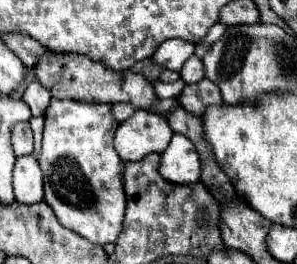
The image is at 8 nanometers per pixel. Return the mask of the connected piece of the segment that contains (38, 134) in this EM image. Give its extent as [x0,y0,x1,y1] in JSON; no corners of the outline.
[30,116,44,154]

